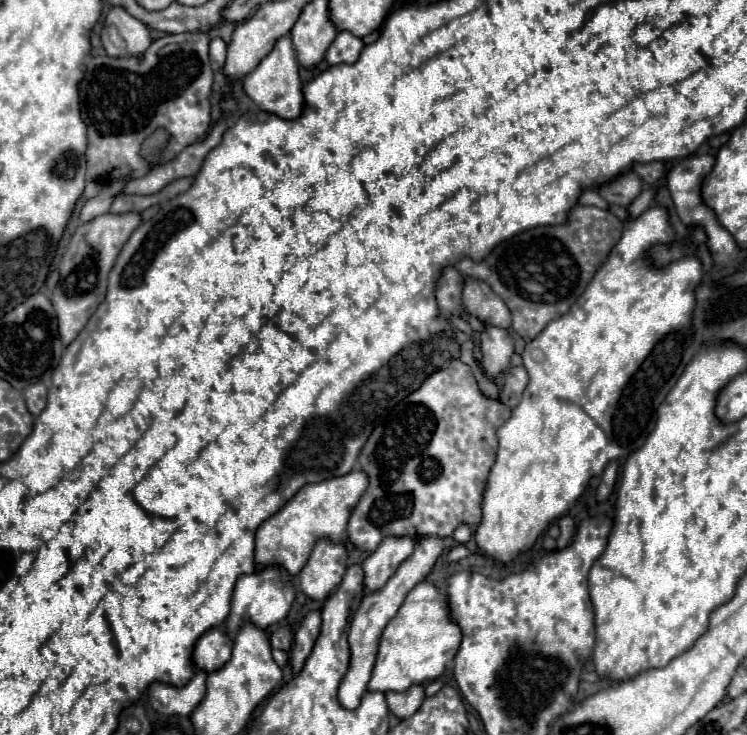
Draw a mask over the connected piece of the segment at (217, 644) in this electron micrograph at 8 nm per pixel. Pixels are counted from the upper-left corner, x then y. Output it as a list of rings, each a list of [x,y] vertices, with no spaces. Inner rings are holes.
[[[214,628],[208,630],[198,640],[192,654],[192,662],[196,664],[198,670],[214,672],[220,670],[230,660],[230,654],[232,654],[232,642],[220,628]]]

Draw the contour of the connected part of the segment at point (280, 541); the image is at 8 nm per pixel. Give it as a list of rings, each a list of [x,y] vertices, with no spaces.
[[[354,470],[346,476],[330,478],[330,480],[318,482],[318,484],[306,484],[284,508],[280,508],[274,516],[270,516],[258,528],[258,532],[256,532],[256,572],[260,572],[266,566],[278,566],[278,568],[284,568],[292,578],[296,578],[300,574],[300,570],[306,566],[308,556],[310,556],[318,538],[328,536],[330,540],[342,540],[346,536],[346,524],[348,524],[350,512],[358,504],[366,486],[368,486],[368,478],[362,470]]]

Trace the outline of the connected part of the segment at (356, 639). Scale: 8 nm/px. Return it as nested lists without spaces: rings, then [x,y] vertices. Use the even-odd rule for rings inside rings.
[[[420,538],[416,542],[416,548],[412,552],[412,556],[408,560],[404,560],[400,564],[400,568],[394,572],[394,576],[386,582],[386,586],[378,592],[372,592],[368,596],[362,598],[352,622],[350,622],[350,632],[348,632],[348,644],[350,644],[350,666],[348,672],[344,674],[340,688],[338,688],[338,700],[340,706],[346,710],[356,710],[360,706],[360,700],[366,692],[368,680],[370,680],[370,672],[376,660],[376,652],[378,652],[378,642],[382,636],[382,630],[386,626],[386,622],[390,618],[394,618],[394,614],[398,612],[400,604],[404,602],[406,594],[420,582],[424,580],[424,576],[432,570],[432,566],[436,564],[438,556],[444,552],[444,548],[450,548],[454,544],[452,538]]]

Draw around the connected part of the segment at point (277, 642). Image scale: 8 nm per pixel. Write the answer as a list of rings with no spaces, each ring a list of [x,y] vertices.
[[[280,626],[278,630],[274,630],[270,634],[270,644],[272,644],[272,648],[280,648],[280,650],[288,652],[292,646],[292,632],[286,626]]]

